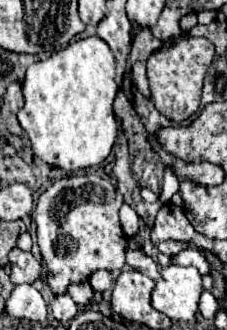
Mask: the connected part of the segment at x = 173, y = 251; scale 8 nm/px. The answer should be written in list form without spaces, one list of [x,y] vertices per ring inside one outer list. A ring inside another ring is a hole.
[[[166,240],[166,242],[158,244],[158,250],[160,250],[162,254],[176,256],[180,250],[184,250],[184,244],[182,244],[182,242],[176,242],[176,240]]]

